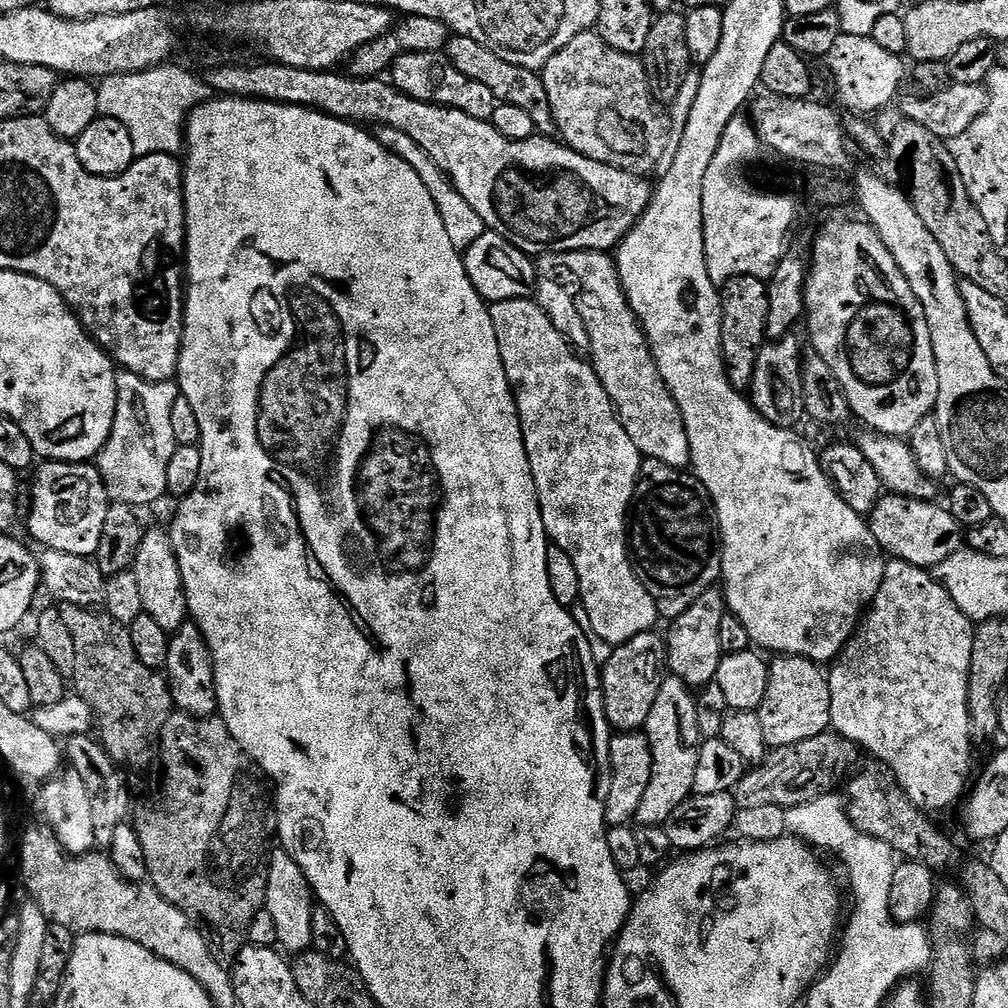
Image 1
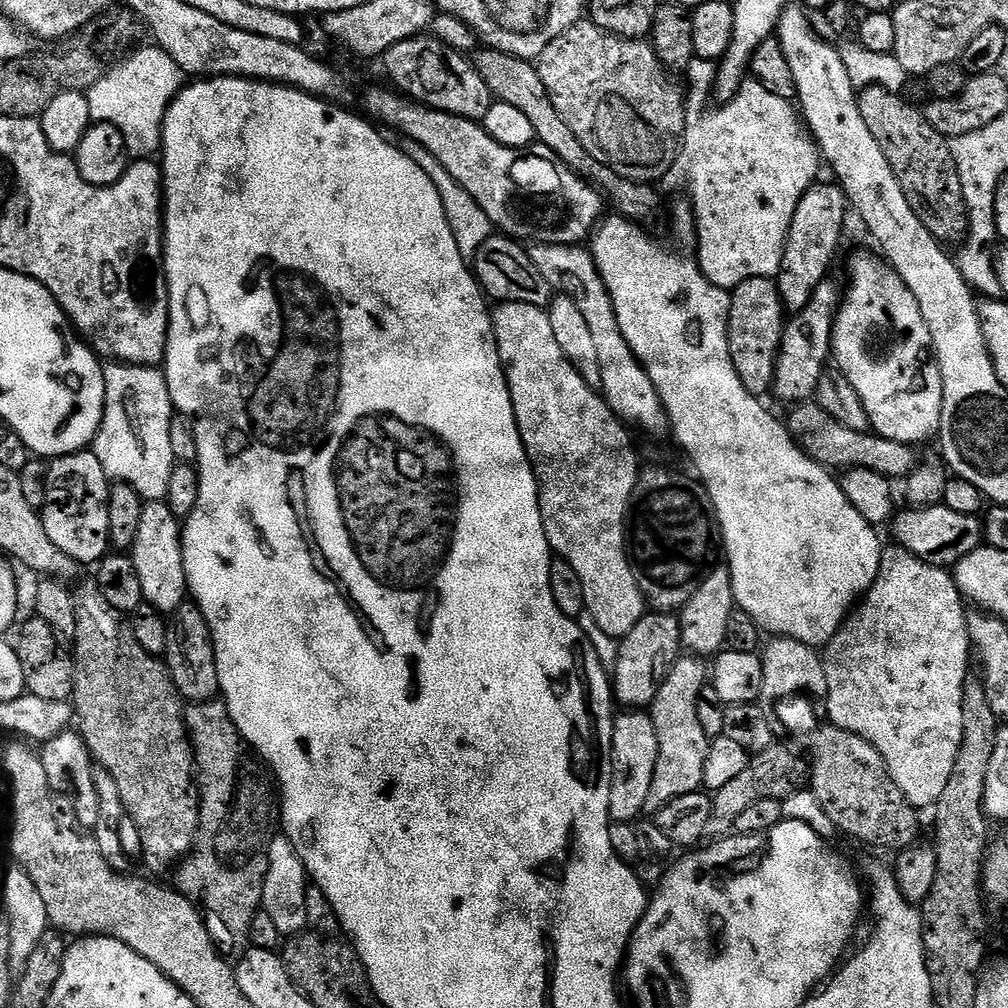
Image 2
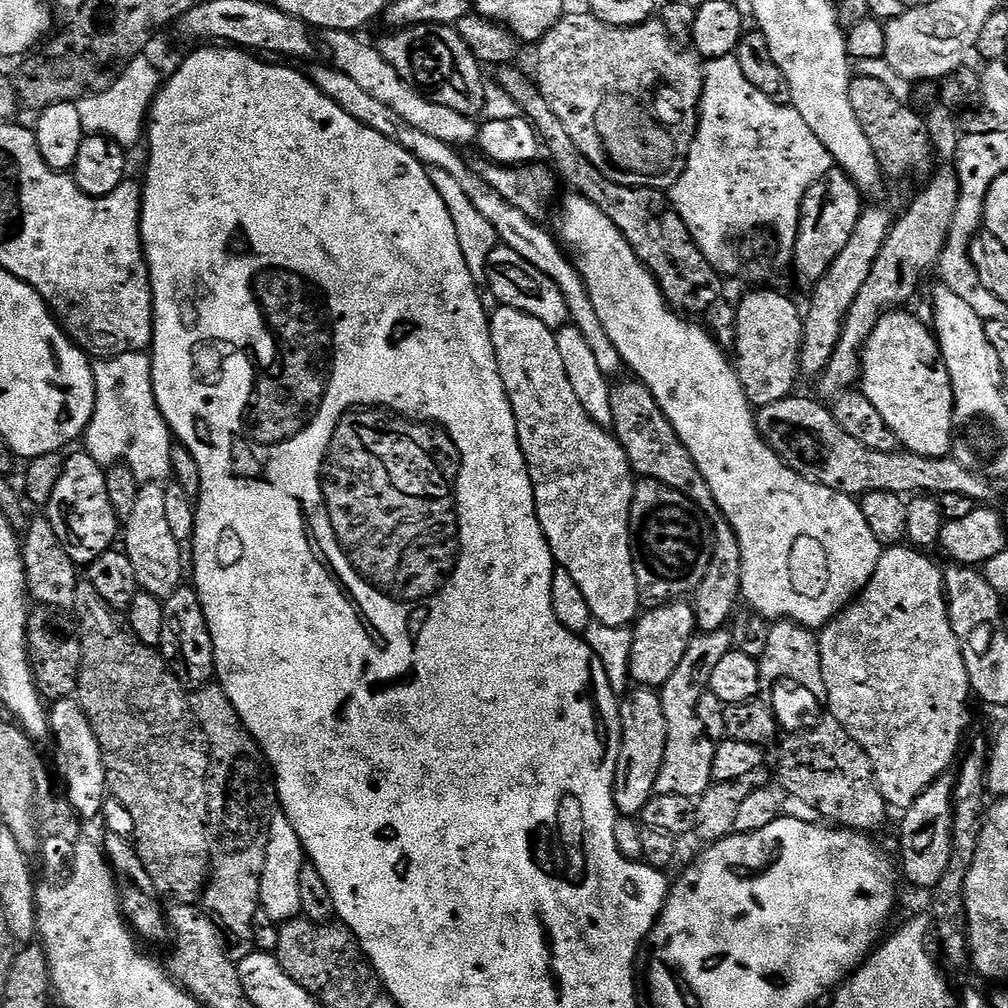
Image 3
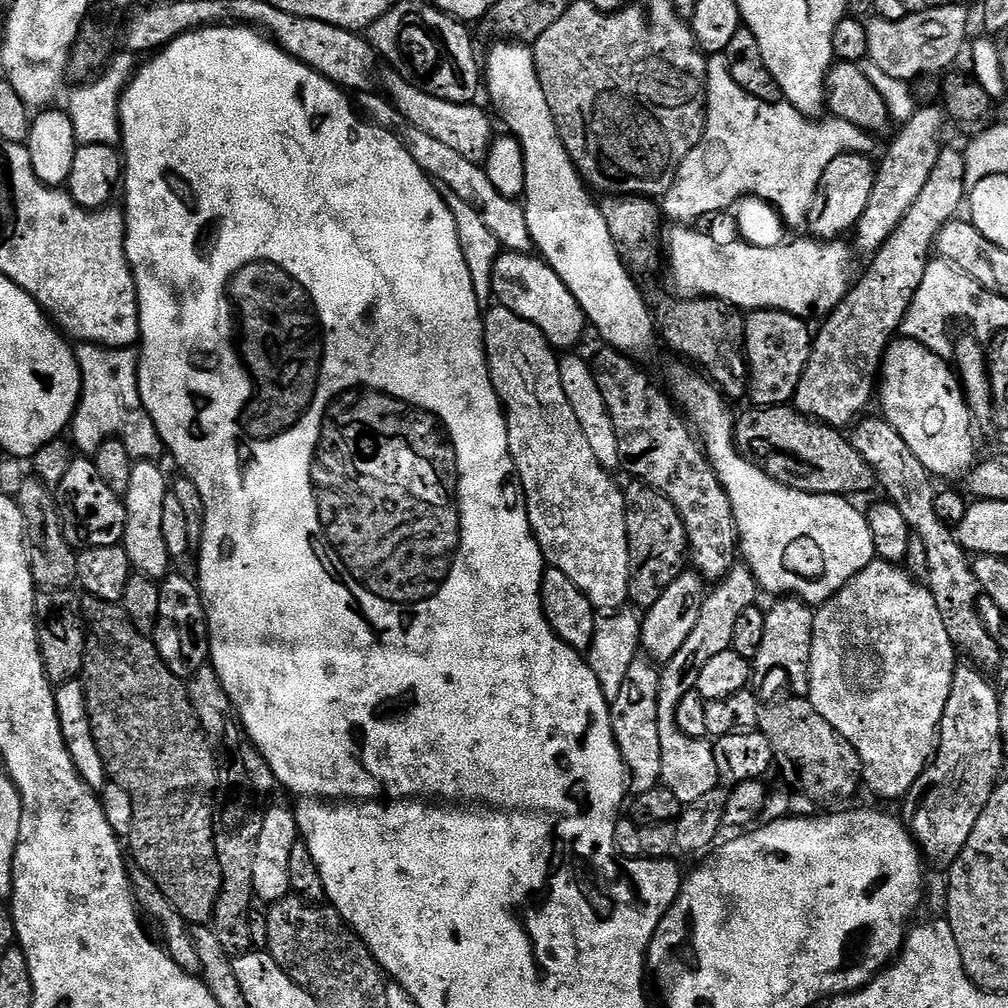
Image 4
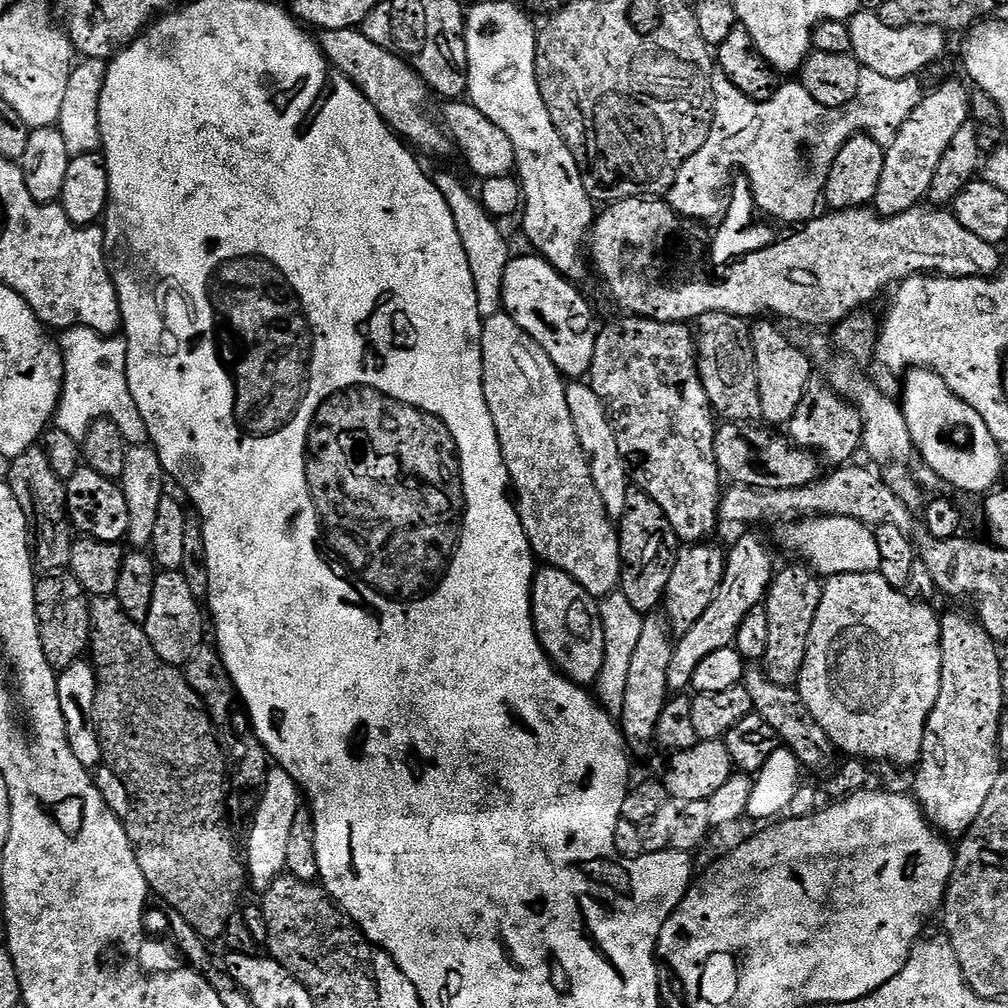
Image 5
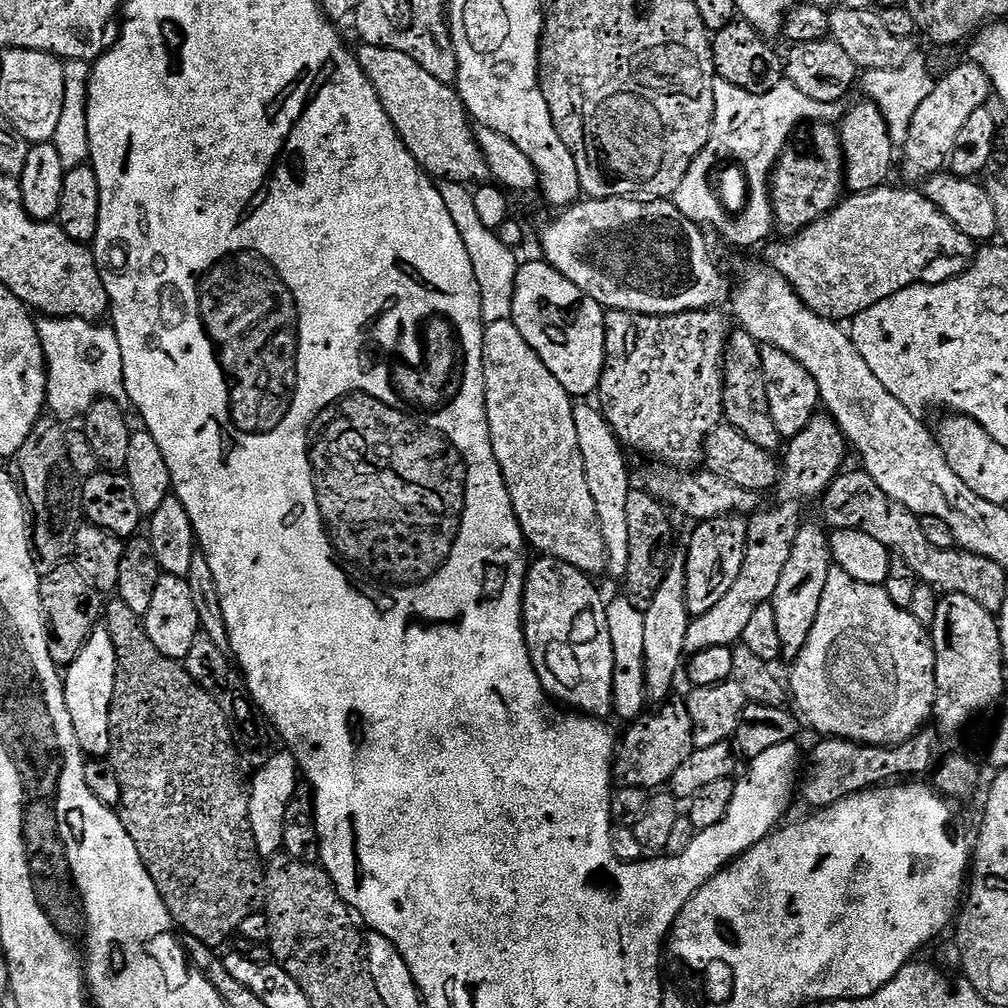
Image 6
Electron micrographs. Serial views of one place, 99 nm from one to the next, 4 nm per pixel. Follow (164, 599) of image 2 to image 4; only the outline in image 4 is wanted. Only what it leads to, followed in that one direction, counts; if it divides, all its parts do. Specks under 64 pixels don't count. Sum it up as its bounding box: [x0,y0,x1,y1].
[122,460,174,582]

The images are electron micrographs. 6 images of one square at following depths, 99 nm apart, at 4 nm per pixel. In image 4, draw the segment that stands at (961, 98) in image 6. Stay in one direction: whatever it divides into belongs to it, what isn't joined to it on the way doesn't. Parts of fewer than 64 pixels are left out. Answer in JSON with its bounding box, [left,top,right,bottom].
[854,107,946,258]

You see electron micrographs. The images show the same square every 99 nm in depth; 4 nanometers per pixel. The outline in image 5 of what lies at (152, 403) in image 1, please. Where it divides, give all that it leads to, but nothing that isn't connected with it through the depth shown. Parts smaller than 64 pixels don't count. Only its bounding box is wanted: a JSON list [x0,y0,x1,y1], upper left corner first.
[55,328,148,445]

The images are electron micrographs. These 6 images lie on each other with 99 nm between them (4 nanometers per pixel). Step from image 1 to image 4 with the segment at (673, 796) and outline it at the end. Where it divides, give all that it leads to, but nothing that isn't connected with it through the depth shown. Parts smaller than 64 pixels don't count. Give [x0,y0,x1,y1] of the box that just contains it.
[658,562,762,806]

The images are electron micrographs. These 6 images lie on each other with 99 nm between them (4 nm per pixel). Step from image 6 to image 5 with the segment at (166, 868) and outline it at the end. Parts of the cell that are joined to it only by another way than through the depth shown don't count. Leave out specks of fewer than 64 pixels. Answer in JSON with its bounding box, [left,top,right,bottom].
[90,594,246,942]

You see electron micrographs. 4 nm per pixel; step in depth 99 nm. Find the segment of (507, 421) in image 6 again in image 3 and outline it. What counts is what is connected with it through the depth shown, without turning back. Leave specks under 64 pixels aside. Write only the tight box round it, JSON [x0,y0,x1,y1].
[488,306,642,628]

